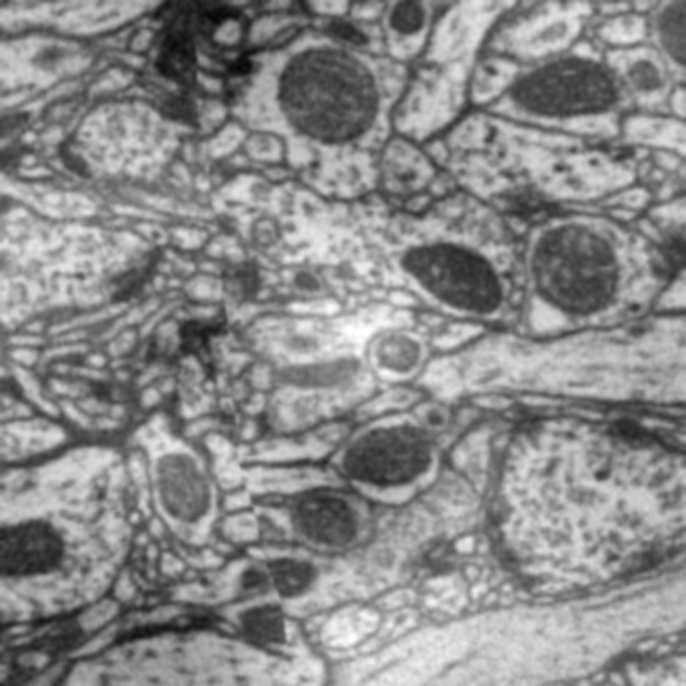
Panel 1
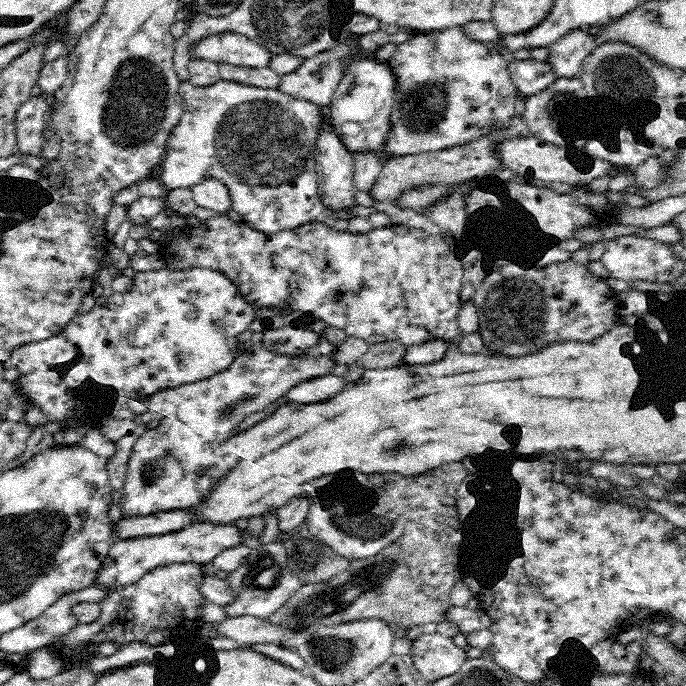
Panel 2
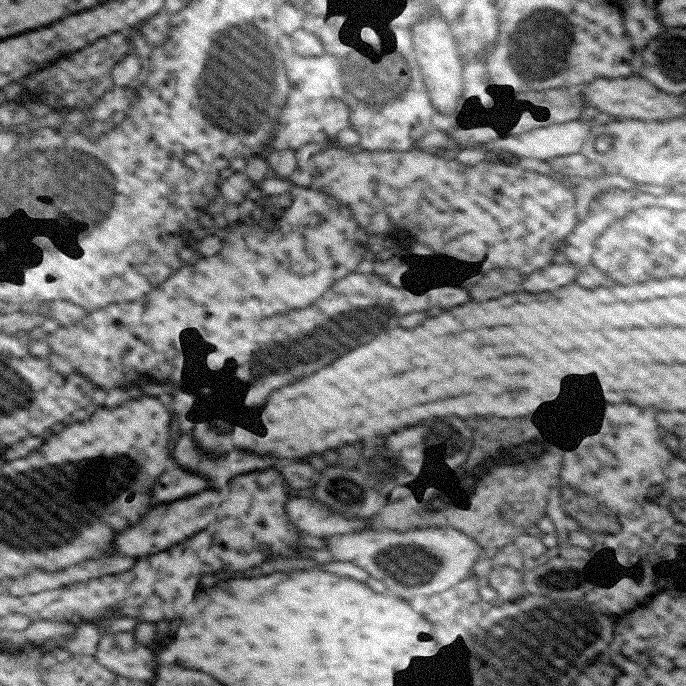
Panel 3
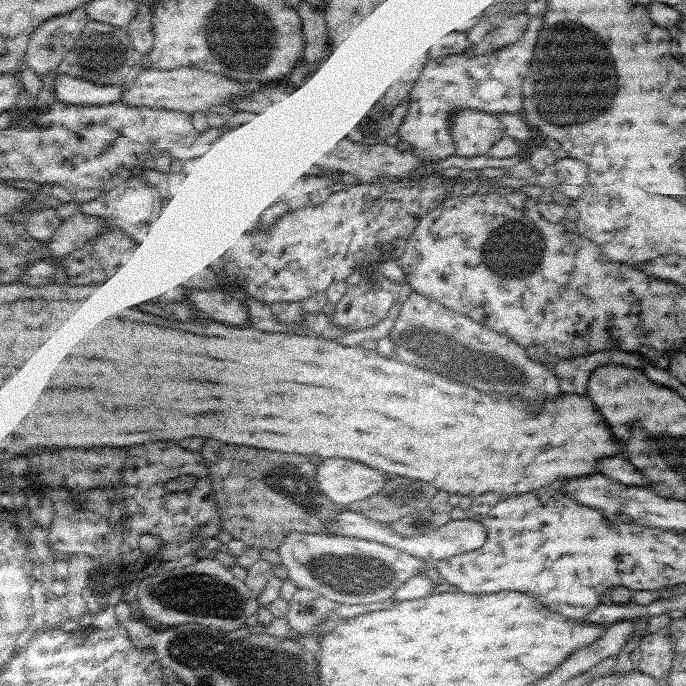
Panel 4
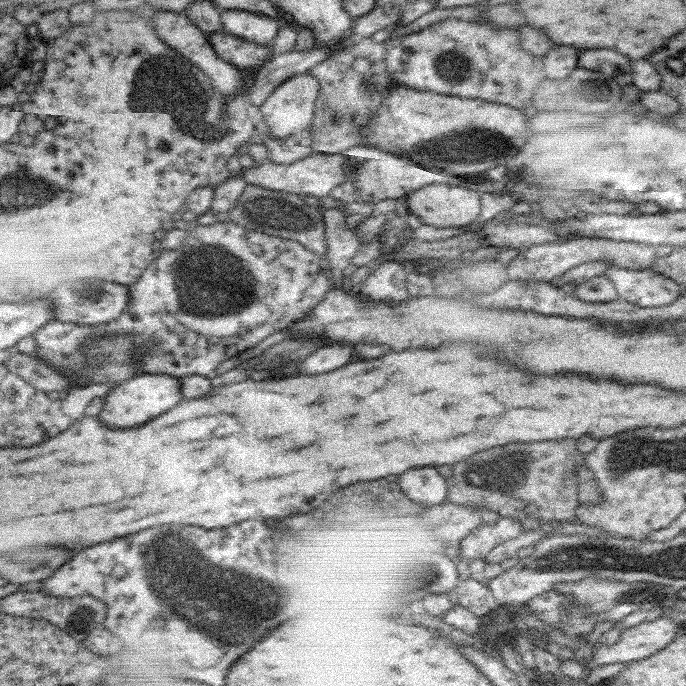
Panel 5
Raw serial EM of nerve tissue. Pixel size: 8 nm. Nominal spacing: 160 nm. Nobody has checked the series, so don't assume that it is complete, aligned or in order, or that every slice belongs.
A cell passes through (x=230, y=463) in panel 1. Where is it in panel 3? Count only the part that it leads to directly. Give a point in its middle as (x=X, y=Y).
(x=271, y=354)

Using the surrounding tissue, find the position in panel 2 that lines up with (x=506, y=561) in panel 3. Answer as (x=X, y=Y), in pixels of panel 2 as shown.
(x=439, y=632)

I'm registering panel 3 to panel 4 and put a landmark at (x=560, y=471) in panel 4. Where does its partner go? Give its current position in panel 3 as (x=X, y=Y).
(x=205, y=495)

